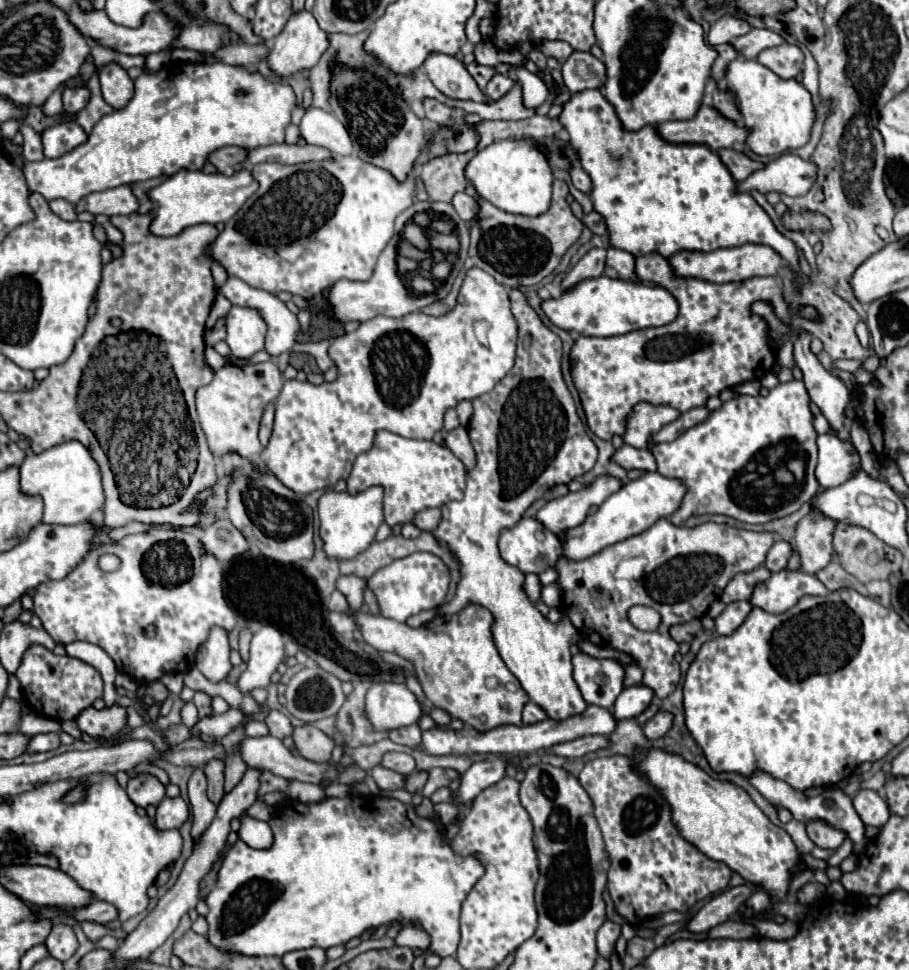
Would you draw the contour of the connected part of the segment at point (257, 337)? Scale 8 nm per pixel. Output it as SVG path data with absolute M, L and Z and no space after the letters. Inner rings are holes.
M234 305L226 317L226 329L228 329L226 343L230 345L232 355L248 359L256 351L264 349L266 321L260 317L256 309Z

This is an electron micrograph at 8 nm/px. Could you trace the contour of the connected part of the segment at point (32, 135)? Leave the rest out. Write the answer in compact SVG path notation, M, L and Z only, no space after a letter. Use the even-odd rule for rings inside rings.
M20 123L20 133L24 135L24 159L28 161L42 161L44 153L42 153L42 141L40 141L40 133L36 133L30 125Z

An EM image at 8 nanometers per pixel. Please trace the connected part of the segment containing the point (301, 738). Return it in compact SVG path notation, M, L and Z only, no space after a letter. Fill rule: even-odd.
M302 725L294 729L292 735L298 753L308 759L308 761L316 761L316 763L326 763L330 761L332 749L336 747L334 739L328 737L326 733L322 733L320 729L316 729L314 725Z

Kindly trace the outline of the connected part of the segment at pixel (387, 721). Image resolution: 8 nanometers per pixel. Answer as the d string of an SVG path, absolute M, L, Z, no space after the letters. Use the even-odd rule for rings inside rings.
M384 681L366 693L366 713L376 731L414 725L422 717L422 703L406 683Z

